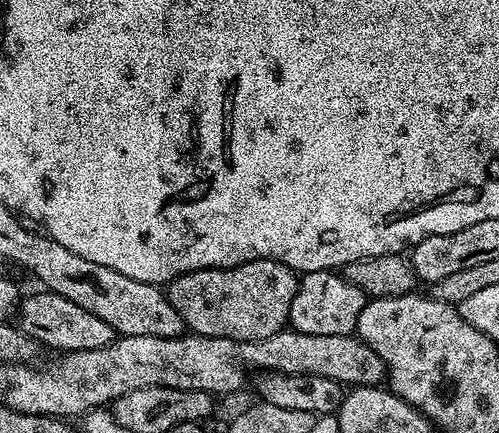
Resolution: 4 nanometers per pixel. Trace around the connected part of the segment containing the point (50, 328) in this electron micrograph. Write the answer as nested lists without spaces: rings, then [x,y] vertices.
[[[40,289],[37,295],[27,295],[23,296],[18,307],[18,326],[22,333],[26,333],[45,348],[53,347],[56,353],[102,349],[102,345],[110,345],[112,340],[117,338],[116,330],[106,325],[102,317],[86,313],[86,309],[74,305],[74,301],[66,301],[66,297],[47,289]]]

